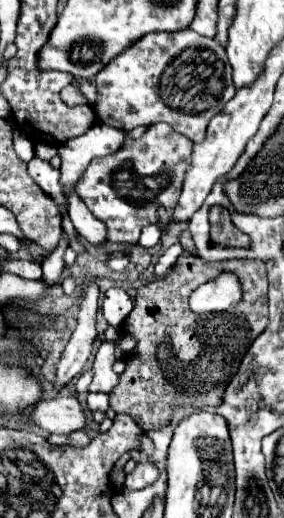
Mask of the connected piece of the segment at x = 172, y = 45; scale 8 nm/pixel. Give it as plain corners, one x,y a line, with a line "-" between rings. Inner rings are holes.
190,28
180,30
180,34
148,34
148,38
140,38
96,74
96,88
98,104
94,112
98,122
126,132
136,126
166,122
192,142
204,140
208,118
218,114
236,94
224,46

